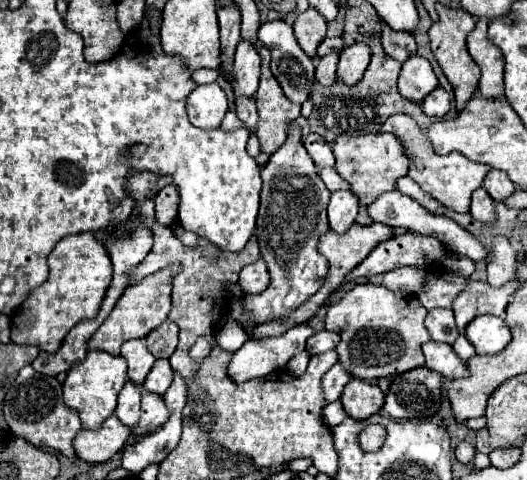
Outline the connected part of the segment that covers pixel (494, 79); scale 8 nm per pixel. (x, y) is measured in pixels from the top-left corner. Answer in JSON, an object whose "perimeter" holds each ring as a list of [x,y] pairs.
{"perimeter":[[[479,18],[473,32],[467,36],[467,50],[471,58],[481,68],[479,78],[479,92],[487,98],[501,98],[503,96],[503,58],[501,50],[497,50],[487,40],[487,18]]]}

